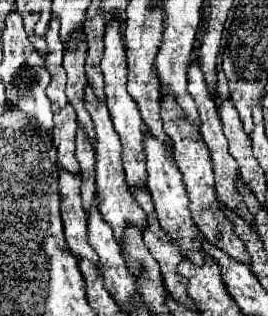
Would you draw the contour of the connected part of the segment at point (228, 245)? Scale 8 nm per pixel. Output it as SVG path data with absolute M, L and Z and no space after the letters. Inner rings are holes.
M165 93L163 103L161 103L161 119L163 119L163 129L165 133L171 137L173 141L173 159L179 167L179 171L183 173L183 183L187 187L189 199L191 199L191 215L193 221L197 223L197 227L201 229L201 233L213 243L217 245L221 251L225 251L227 255L231 255L237 261L245 261L245 265L249 265L249 253L245 253L245 243L233 233L233 225L231 221L225 217L225 211L217 199L217 191L213 185L213 163L209 161L209 151L201 139L201 135L183 119L181 109L177 107L175 99Z

